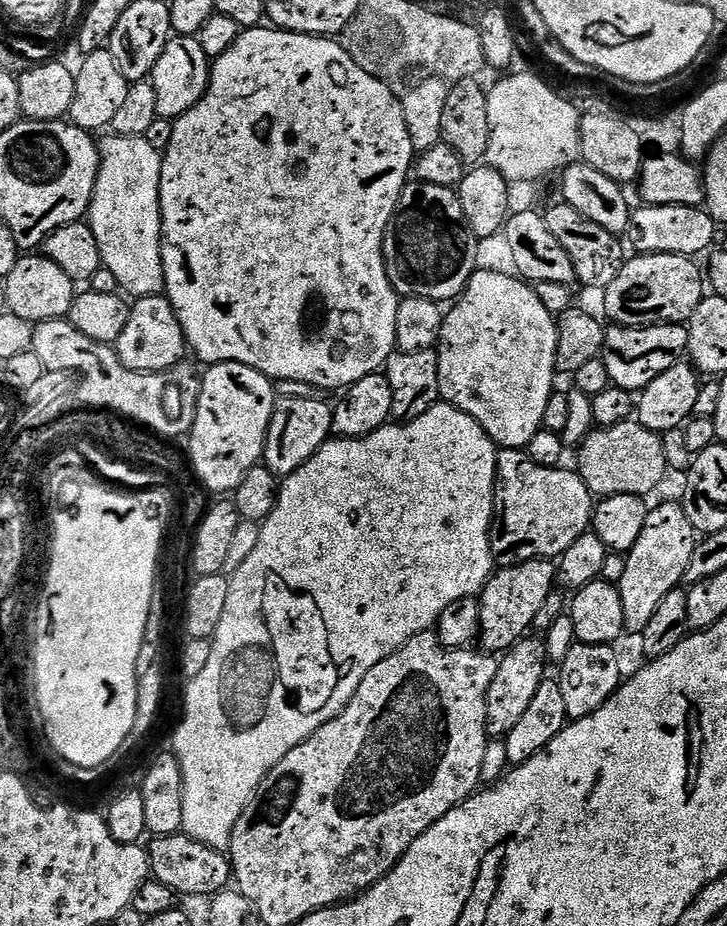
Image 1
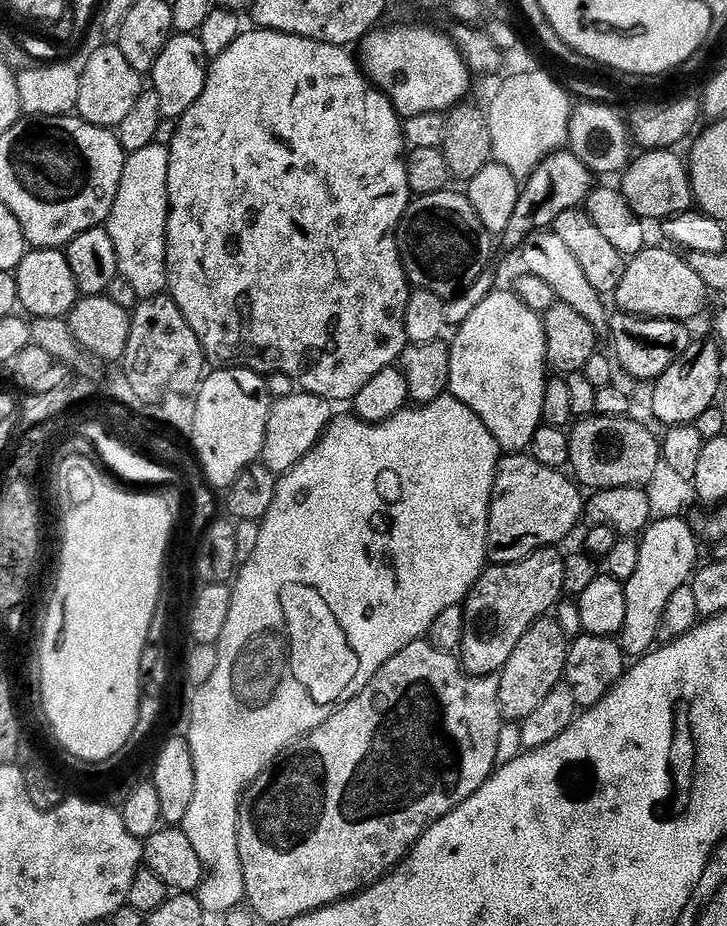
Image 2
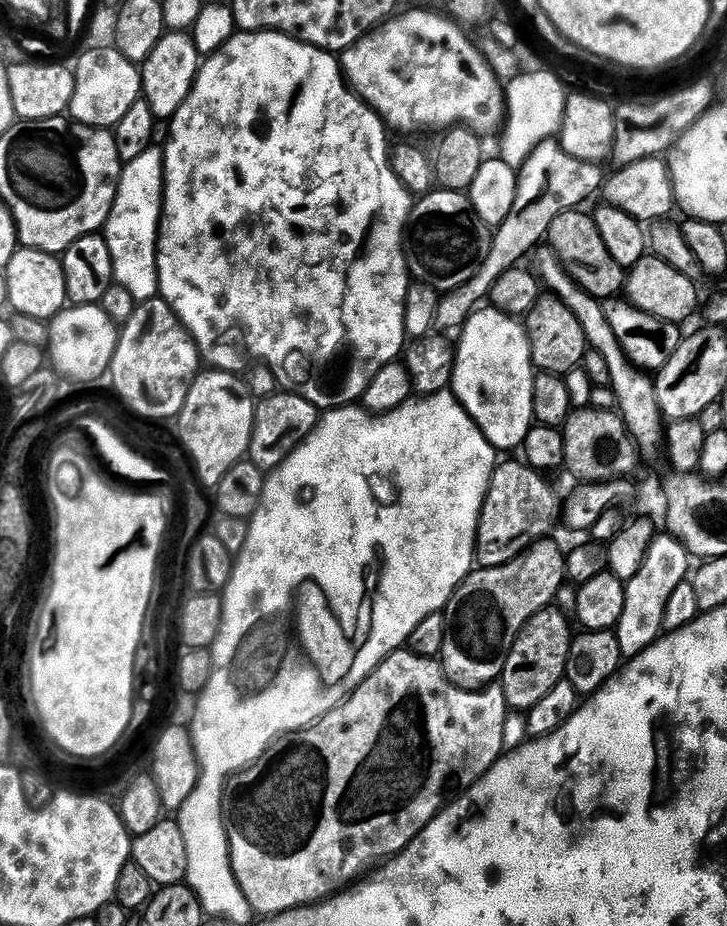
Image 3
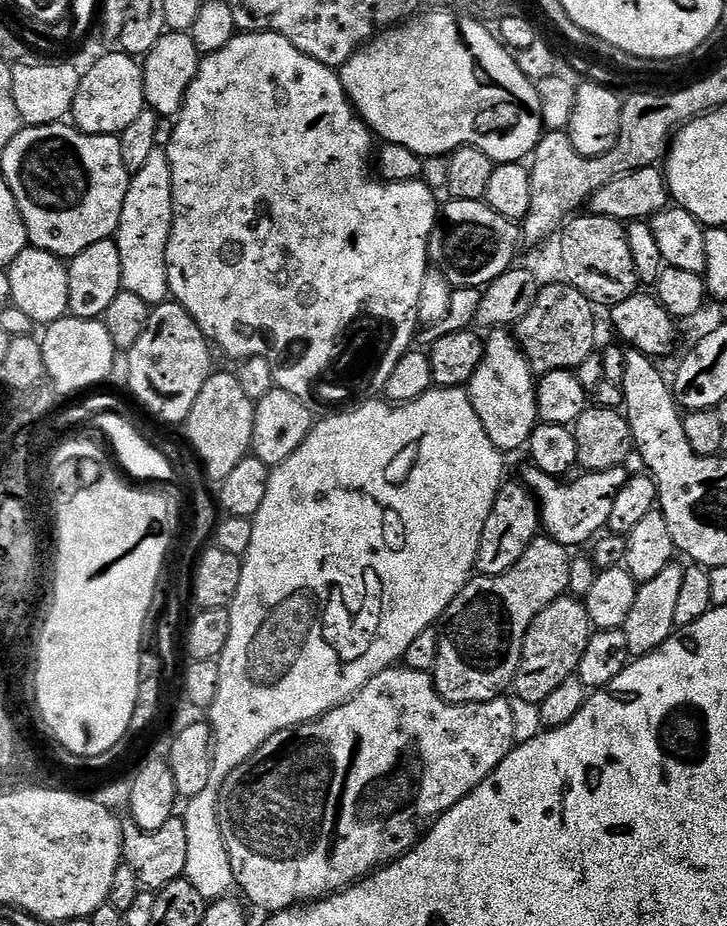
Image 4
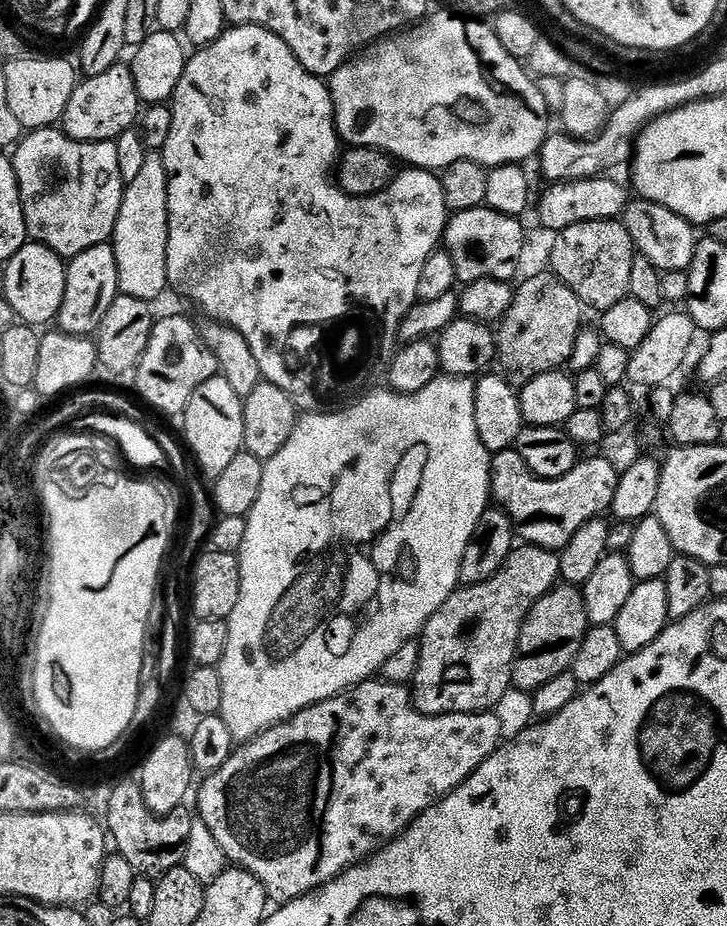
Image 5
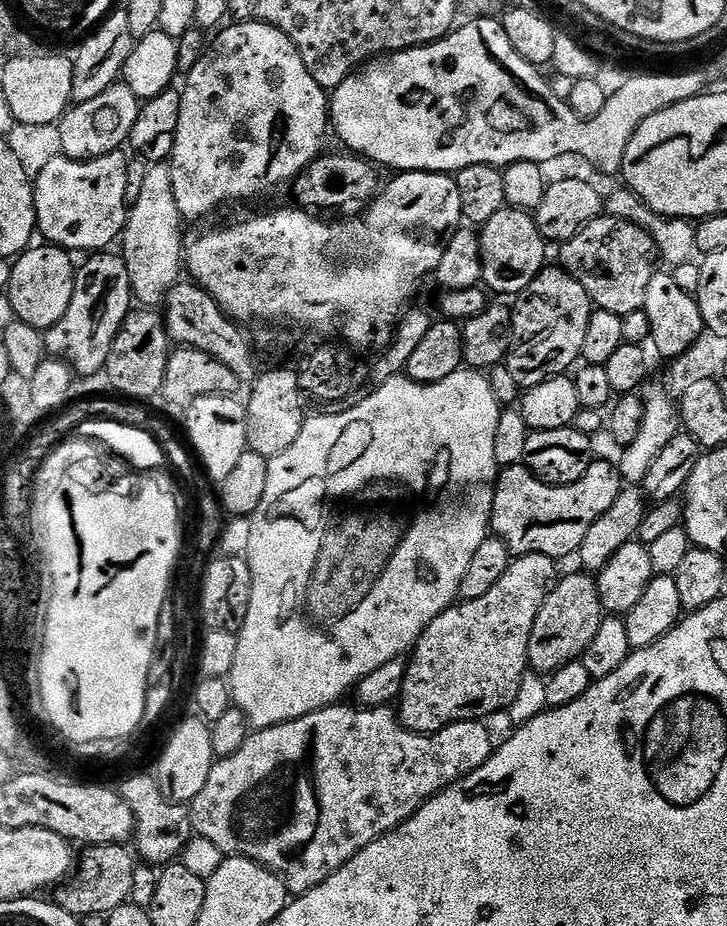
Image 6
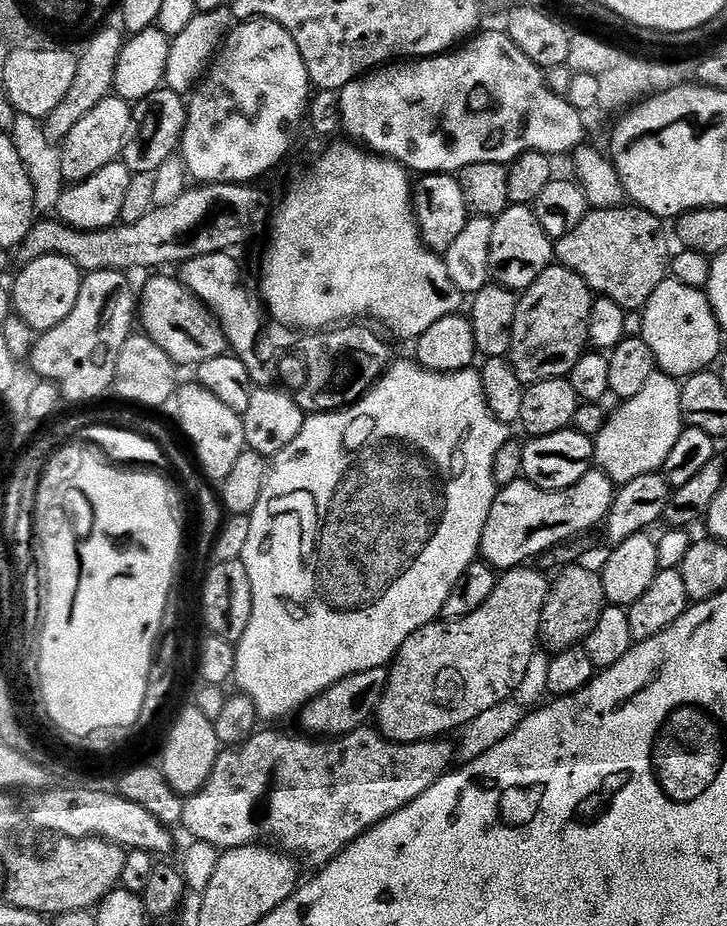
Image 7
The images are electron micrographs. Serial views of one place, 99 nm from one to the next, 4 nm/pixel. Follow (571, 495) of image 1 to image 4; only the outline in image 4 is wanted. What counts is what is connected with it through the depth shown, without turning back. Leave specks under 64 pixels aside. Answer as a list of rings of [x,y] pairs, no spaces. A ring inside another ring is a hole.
[[[501,483],[496,491],[494,504],[480,535],[475,571],[481,576],[500,576],[507,568],[513,568],[542,528],[540,510],[531,491],[523,483],[508,483]]]

